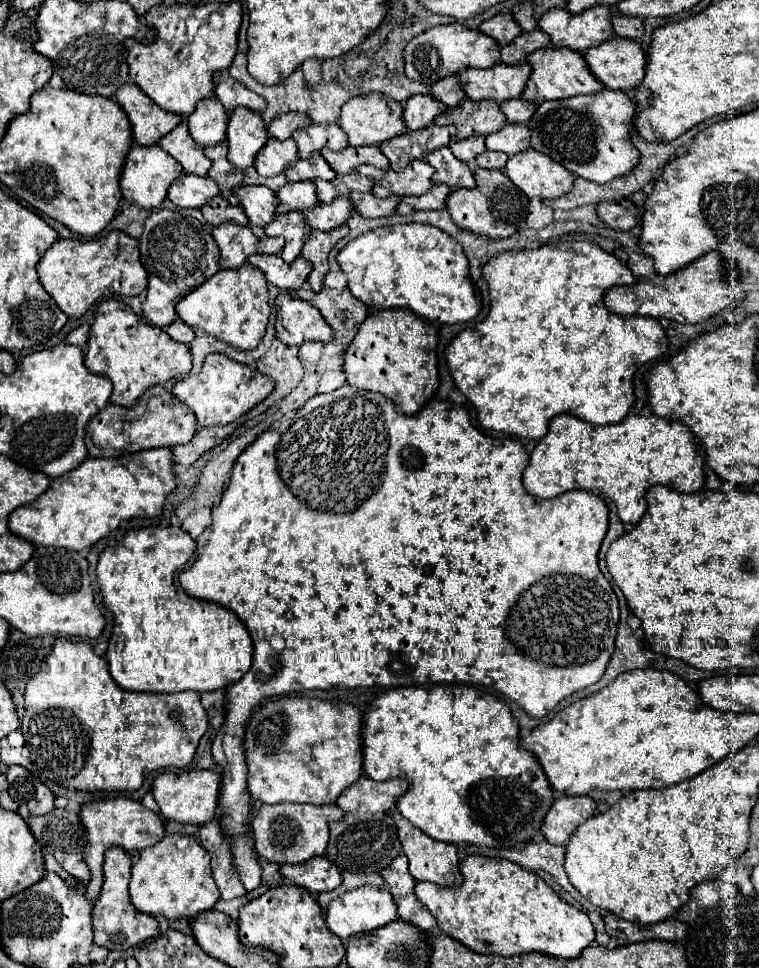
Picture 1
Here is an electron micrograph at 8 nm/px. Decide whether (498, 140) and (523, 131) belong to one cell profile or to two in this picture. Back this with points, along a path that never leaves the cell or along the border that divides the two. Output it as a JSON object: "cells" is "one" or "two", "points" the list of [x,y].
{"cells":"one","points":[[515,140]]}

